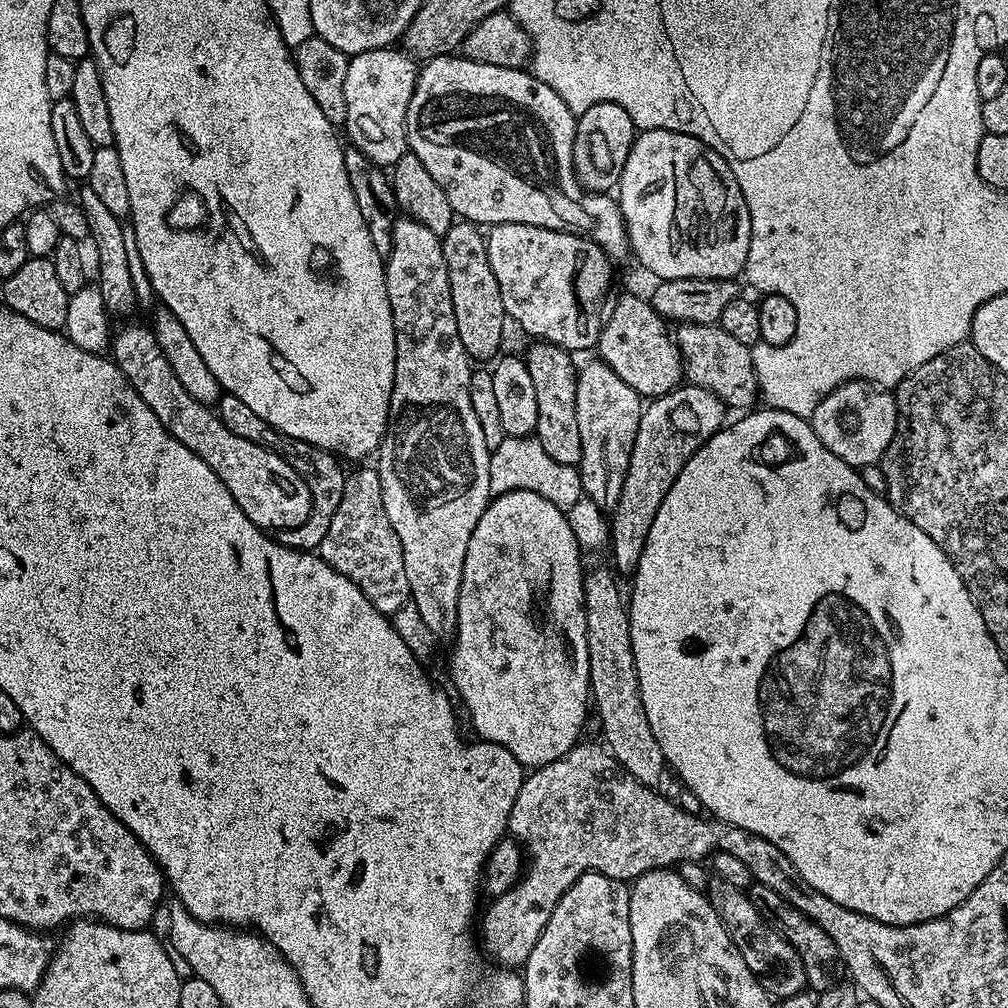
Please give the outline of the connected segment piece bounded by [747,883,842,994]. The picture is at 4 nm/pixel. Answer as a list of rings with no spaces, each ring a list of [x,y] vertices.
[[[753,883],[752,887],[747,889],[747,893],[754,910],[758,910],[758,914],[762,914],[764,921],[771,924],[781,936],[784,936],[788,945],[796,951],[796,957],[800,959],[800,964],[804,967],[804,973],[808,979],[808,988],[813,993],[819,994],[837,983],[839,976],[836,975],[842,972],[842,965],[838,946],[834,946],[834,938],[830,938],[830,934],[826,934],[826,930],[822,930],[822,926],[818,926],[810,918],[806,918],[806,914],[802,914],[797,908],[790,906],[790,902],[786,902],[778,894],[774,894],[774,890],[770,890],[770,886]]]

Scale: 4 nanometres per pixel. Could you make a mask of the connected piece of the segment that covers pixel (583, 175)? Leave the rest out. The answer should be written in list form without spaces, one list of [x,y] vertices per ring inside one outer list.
[[[614,102],[590,106],[590,110],[578,117],[574,138],[574,170],[581,184],[590,192],[611,193],[620,183],[626,158],[630,158],[632,143],[637,135],[638,129],[634,126],[630,114],[622,110],[622,106]]]

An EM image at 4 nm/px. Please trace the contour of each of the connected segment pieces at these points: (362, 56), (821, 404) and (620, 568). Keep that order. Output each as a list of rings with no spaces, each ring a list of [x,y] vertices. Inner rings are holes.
[[[396,46],[366,50],[349,59],[346,70],[346,122],[342,128],[347,143],[362,150],[370,162],[395,166],[398,158],[408,151],[406,110],[410,106],[410,94],[414,94],[417,71],[417,61]]]
[[[848,380],[821,398],[812,411],[810,423],[830,454],[838,454],[842,462],[859,470],[880,463],[886,454],[886,446],[890,446],[896,433],[897,418],[896,398],[891,391],[866,380]]]
[[[685,383],[665,396],[649,399],[643,405],[638,422],[638,434],[634,434],[634,450],[630,450],[630,466],[626,466],[626,482],[622,482],[622,494],[618,494],[618,502],[612,507],[608,525],[611,563],[617,573],[635,573],[638,562],[642,558],[642,550],[646,546],[646,538],[650,535],[650,525],[654,523],[654,514],[658,514],[658,506],[662,506],[662,498],[674,486],[674,478],[682,474],[682,466],[690,462],[690,458],[703,446],[711,436],[725,427],[724,412],[726,405],[710,390],[702,390],[698,386]]]

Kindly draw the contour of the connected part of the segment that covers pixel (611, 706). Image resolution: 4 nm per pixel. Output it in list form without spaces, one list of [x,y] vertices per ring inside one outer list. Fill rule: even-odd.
[[[605,564],[589,567],[584,574],[590,700],[595,715],[596,712],[600,715],[600,728],[604,731],[602,740],[613,758],[638,782],[656,786],[666,773],[662,746],[658,746],[658,738],[654,738],[654,730],[650,730],[650,718],[646,718],[646,706],[642,706],[638,670],[634,666],[630,642],[628,605],[625,597],[620,597],[617,573]]]

